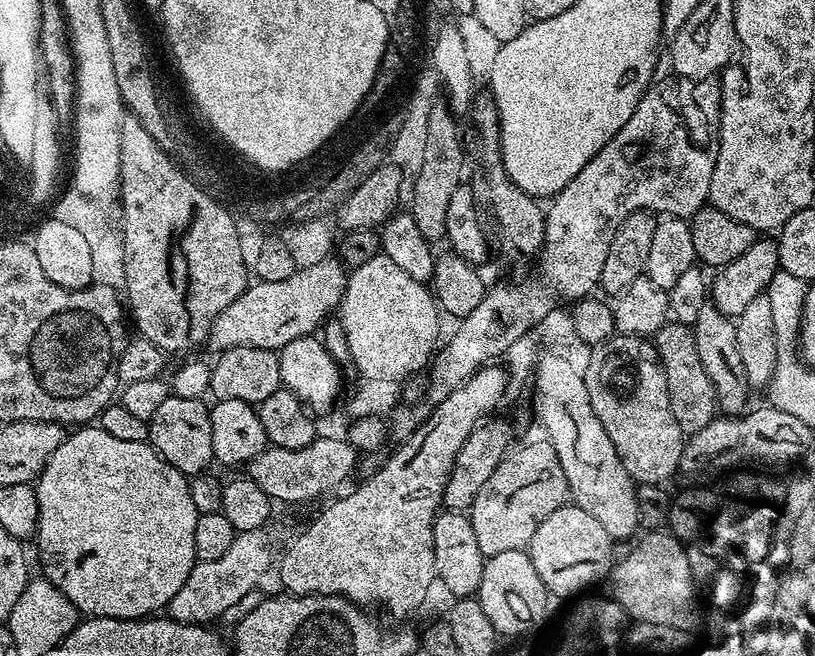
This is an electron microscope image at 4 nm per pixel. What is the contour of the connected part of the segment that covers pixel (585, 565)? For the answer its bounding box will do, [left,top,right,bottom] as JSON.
[526,502,614,597]

